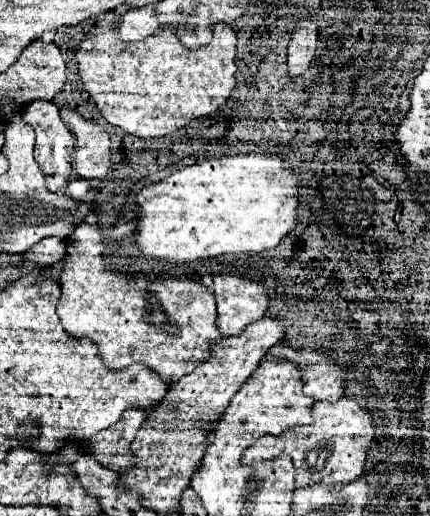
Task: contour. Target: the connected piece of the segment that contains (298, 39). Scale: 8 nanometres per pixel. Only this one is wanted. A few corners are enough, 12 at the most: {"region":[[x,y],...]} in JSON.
{"region":[[298,21],[288,45],[288,75],[302,77],[316,51],[318,31]]}

